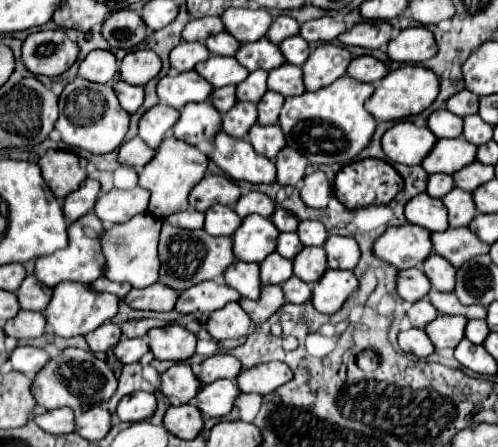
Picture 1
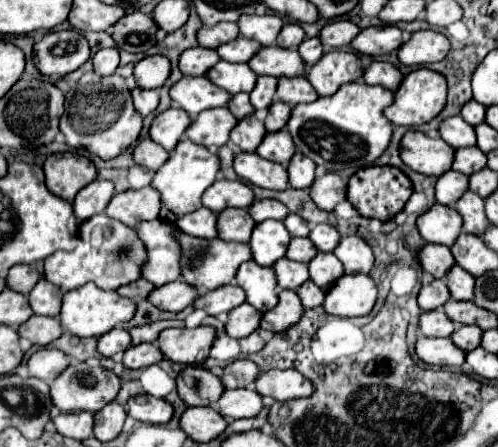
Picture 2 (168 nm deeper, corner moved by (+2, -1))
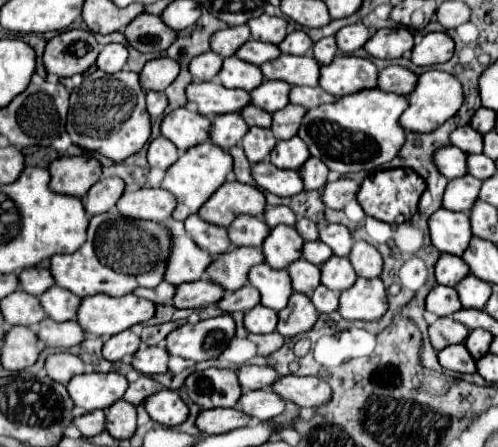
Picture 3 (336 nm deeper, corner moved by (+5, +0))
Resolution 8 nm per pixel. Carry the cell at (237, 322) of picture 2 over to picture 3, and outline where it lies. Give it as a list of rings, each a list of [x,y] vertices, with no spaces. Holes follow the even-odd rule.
[[[255,305],[243,317],[243,327],[249,333],[271,333],[275,331],[275,325],[277,325],[277,313],[263,305]]]

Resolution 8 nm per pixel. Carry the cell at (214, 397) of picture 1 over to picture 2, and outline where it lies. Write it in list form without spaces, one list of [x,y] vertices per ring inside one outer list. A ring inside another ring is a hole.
[[[240,388],[240,390],[226,390],[220,398],[220,404],[214,406],[218,412],[224,412],[228,418],[254,418],[264,408],[262,396],[256,390]]]

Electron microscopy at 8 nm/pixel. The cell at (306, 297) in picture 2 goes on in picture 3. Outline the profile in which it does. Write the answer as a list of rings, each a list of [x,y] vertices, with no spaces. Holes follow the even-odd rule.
[[[319,285],[319,287],[309,295],[309,299],[313,301],[313,305],[317,307],[319,313],[331,313],[331,311],[337,311],[339,293],[333,293],[333,291],[329,291],[325,285]]]

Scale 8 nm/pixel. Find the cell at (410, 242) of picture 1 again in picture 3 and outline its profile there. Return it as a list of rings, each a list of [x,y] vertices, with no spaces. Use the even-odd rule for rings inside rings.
[[[441,255],[435,263],[435,275],[439,285],[455,287],[459,279],[463,279],[469,273],[467,263],[461,257],[455,255]]]

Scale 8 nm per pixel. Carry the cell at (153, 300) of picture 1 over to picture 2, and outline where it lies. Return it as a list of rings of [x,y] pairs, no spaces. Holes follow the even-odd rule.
[[[178,280],[178,282],[168,282],[160,288],[156,288],[156,292],[152,292],[152,296],[148,296],[148,300],[160,310],[182,312],[184,308],[192,306],[198,296],[200,294],[194,286]]]

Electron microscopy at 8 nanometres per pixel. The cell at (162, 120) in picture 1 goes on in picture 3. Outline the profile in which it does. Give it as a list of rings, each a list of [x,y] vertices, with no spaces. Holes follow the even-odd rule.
[[[187,107],[171,111],[161,121],[161,135],[167,137],[181,153],[197,143],[207,141],[207,133],[209,119]]]

